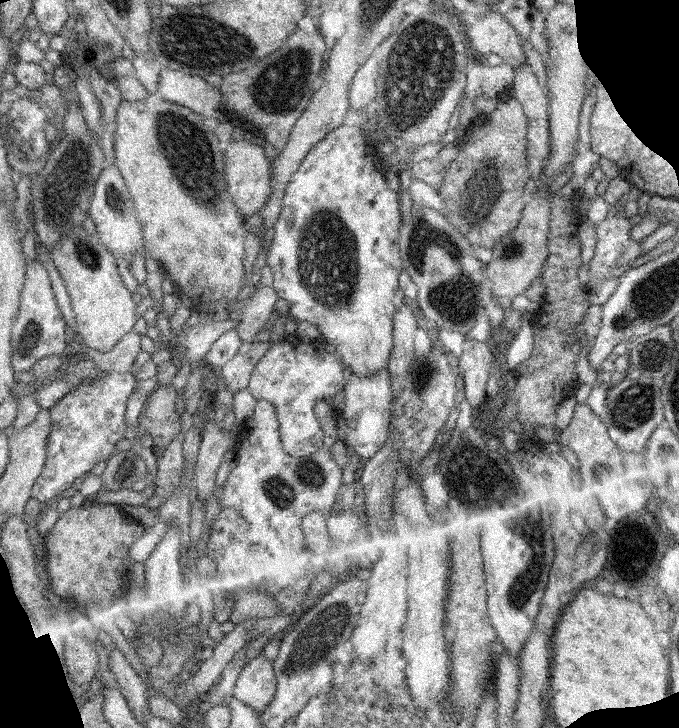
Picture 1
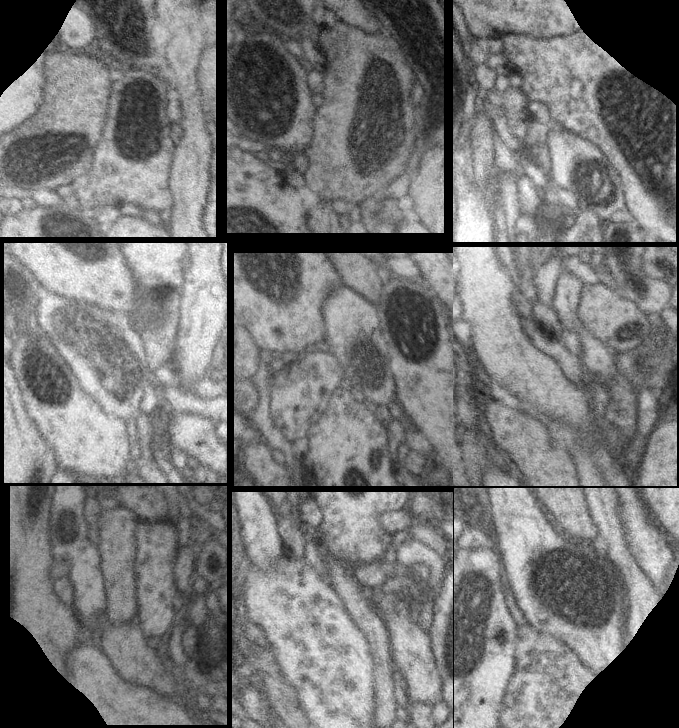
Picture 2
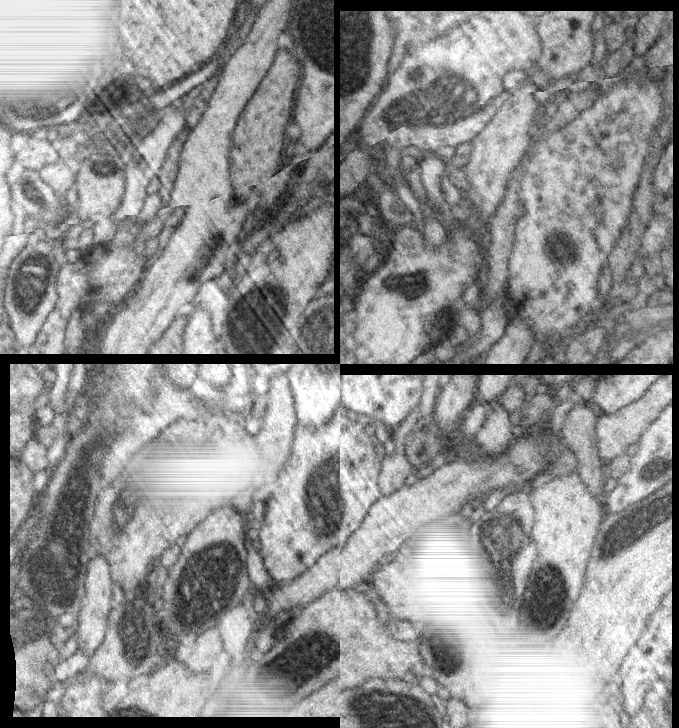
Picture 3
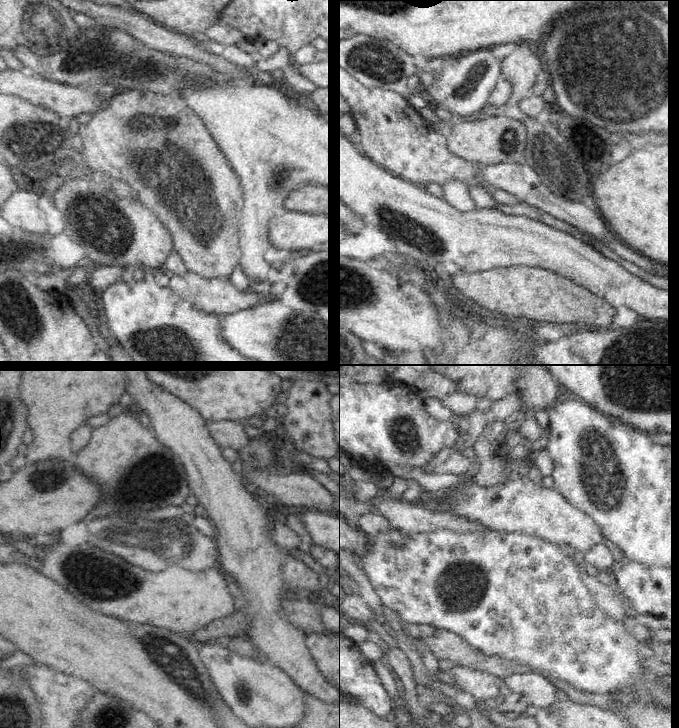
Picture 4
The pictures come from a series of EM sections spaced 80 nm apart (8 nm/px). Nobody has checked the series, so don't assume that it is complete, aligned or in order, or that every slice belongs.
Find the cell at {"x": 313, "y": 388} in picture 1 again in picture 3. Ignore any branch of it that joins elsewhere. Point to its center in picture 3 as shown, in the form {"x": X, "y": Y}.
{"x": 388, "y": 394}

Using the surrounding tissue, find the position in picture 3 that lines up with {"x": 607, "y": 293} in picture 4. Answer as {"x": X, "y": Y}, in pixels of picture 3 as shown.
{"x": 262, "y": 66}

